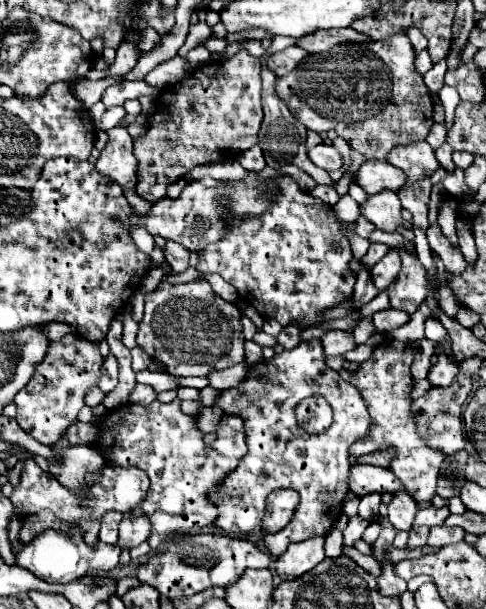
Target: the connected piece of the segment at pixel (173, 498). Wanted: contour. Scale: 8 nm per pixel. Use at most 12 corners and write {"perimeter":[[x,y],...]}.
{"perimeter":[[181,401],[73,423],[55,449],[97,447],[151,487],[151,549],[217,519],[209,499],[247,453],[223,415],[215,443]]}

